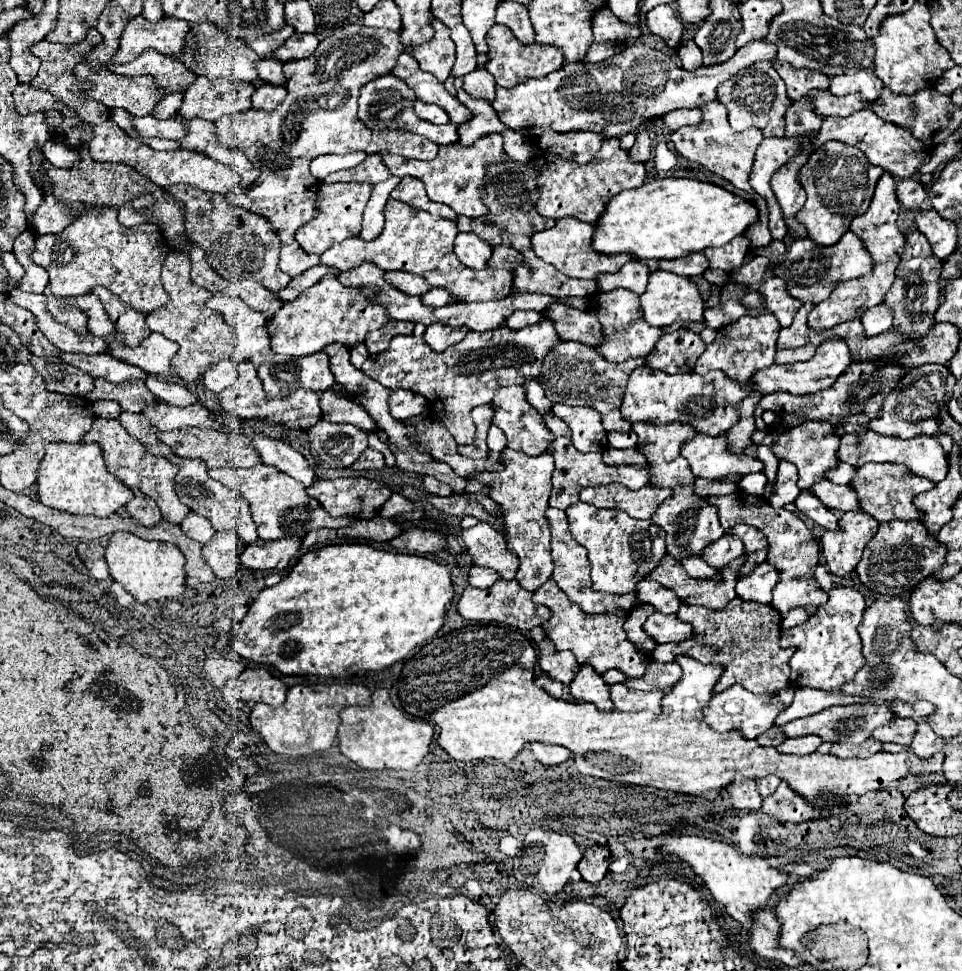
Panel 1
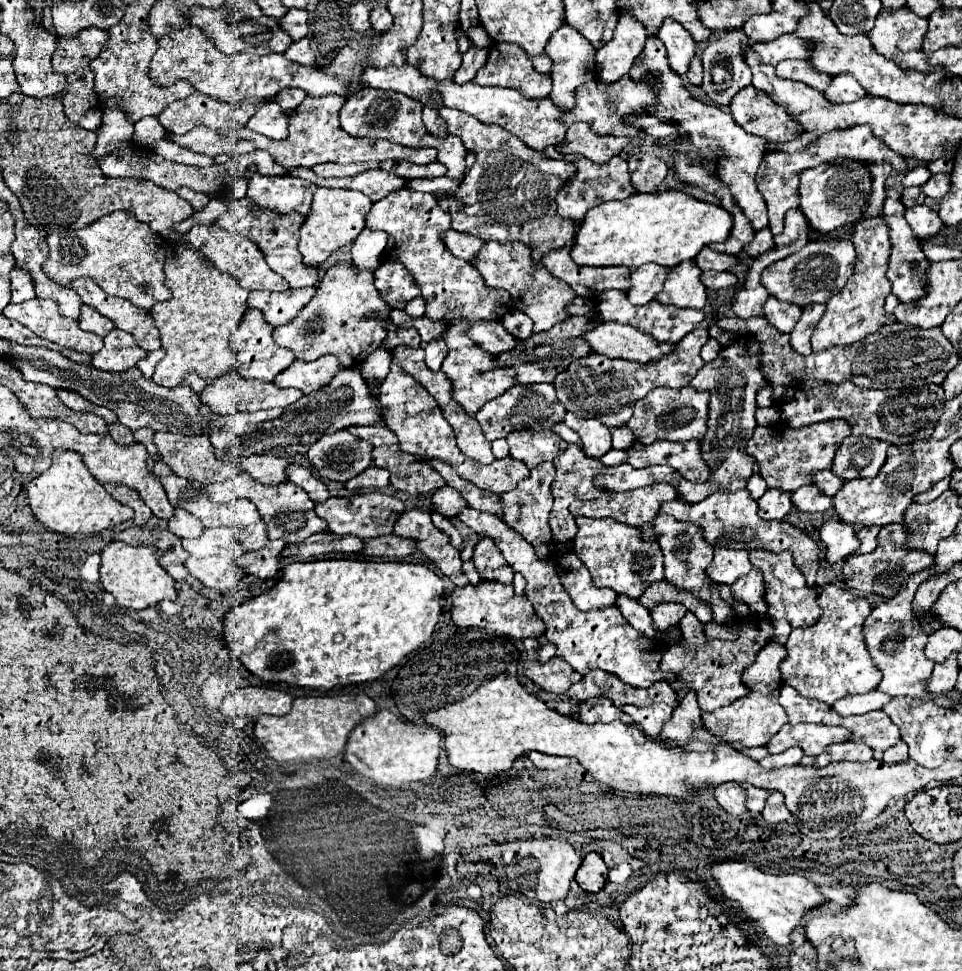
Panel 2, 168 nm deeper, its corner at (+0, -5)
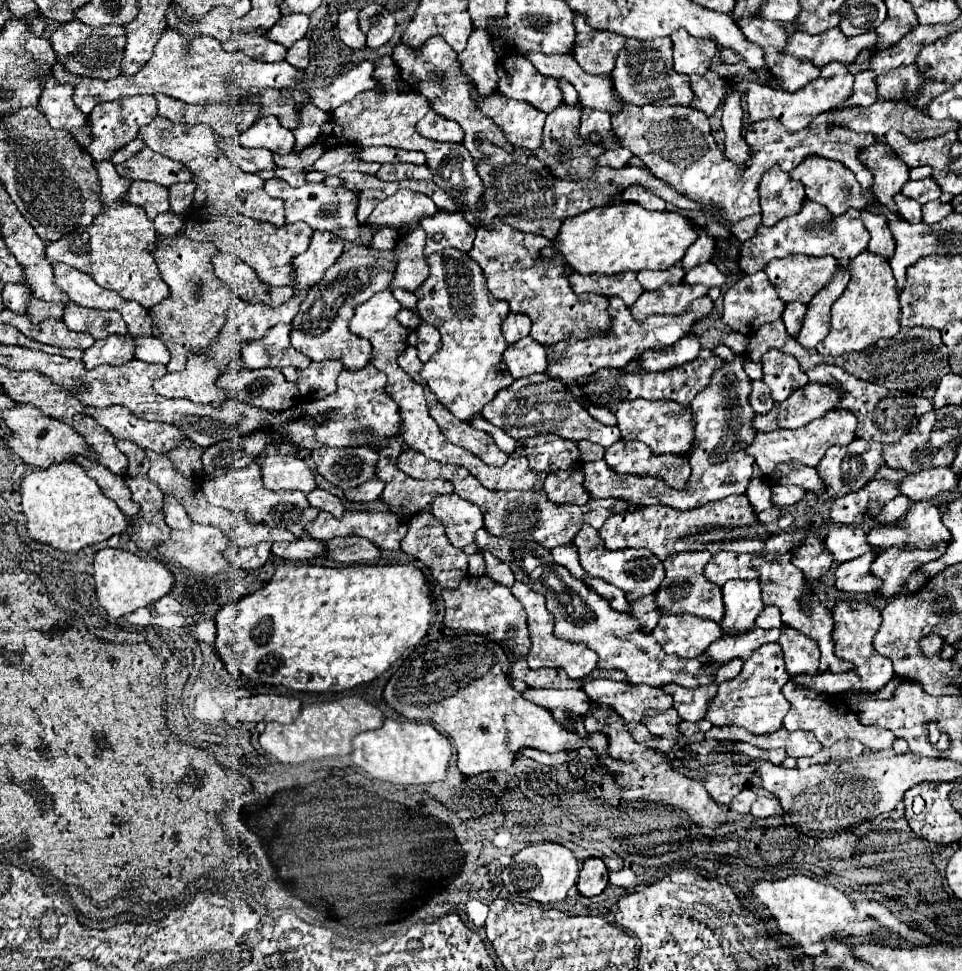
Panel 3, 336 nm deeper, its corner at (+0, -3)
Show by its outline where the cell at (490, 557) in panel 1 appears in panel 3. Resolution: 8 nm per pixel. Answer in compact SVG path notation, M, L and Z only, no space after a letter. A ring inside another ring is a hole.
M482 552L482 556L484 556L484 562L486 562L486 574L494 582L510 588L514 584L514 576L512 576L512 570L508 568L508 564L504 564L500 558L492 556L492 552Z

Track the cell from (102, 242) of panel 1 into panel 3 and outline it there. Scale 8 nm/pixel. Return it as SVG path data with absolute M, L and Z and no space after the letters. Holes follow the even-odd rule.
M98 160L94 162L94 168L100 178L102 202L106 204L106 212L96 216L90 226L80 226L60 240L50 242L46 246L46 258L64 262L80 272L90 274L98 286L106 290L116 290L122 298L136 300L148 310L170 296L168 284L162 280L152 256L158 238L154 224L146 218L144 208L120 202L130 182L118 176L110 160Z

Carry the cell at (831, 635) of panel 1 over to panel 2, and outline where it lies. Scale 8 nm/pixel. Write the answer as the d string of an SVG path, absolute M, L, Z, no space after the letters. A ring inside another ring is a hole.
M834 584L822 588L818 602L824 610L820 622L808 628L794 628L790 634L786 644L788 658L780 664L784 684L796 688L802 696L822 700L828 706L848 694L866 694L876 690L882 680L882 672L874 664L862 632L862 624L872 612L870 604L864 598L854 598L850 592L844 592Z

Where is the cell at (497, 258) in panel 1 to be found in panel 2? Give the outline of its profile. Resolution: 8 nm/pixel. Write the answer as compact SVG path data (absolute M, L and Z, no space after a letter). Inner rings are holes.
M486 242L478 250L472 264L484 276L486 286L506 288L512 296L514 308L528 314L534 320L534 332L540 332L540 330L550 330L554 324L564 322L568 318L566 306L576 298L576 292L562 280L554 278L542 262L538 264L532 262L530 252L532 248L524 242L508 242L508 244Z

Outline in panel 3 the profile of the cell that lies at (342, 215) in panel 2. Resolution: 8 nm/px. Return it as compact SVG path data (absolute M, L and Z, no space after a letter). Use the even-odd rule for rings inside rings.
M314 232L310 238L310 246L304 254L292 260L296 270L296 284L294 288L310 288L318 284L324 272L336 262L336 258L344 250L344 240L332 232Z

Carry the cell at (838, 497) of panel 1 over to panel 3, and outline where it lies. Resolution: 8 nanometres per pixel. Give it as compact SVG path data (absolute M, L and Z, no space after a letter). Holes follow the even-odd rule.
M772 486L772 504L776 506L790 506L790 504L796 504L804 498L804 490L802 488L796 488L796 486Z

